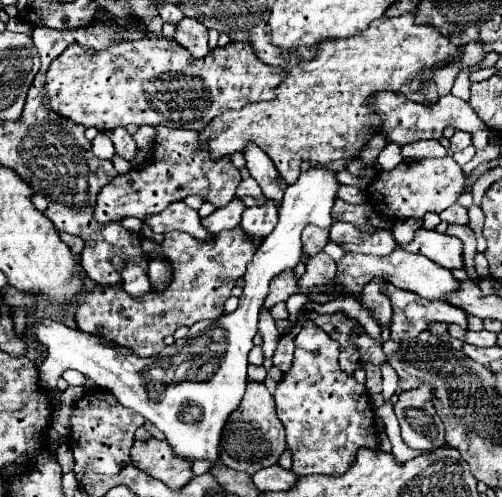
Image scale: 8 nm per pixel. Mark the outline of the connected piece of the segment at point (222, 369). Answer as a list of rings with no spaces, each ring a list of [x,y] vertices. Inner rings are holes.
[[[309,168],[295,184],[287,186],[283,206],[279,208],[279,224],[267,238],[263,238],[261,248],[255,252],[243,276],[245,288],[239,298],[239,308],[213,322],[205,320],[193,324],[185,338],[177,340],[173,346],[165,346],[159,356],[141,358],[135,352],[121,352],[119,348],[105,344],[99,336],[43,318],[43,322],[35,324],[35,338],[49,348],[47,360],[39,366],[43,388],[55,388],[65,370],[79,370],[99,388],[111,392],[123,406],[153,422],[165,434],[175,454],[191,462],[217,462],[219,440],[227,416],[239,406],[245,394],[249,366],[247,354],[253,348],[257,316],[269,292],[269,282],[279,272],[293,269],[301,261],[301,230],[307,224],[321,228],[329,228],[333,224],[331,208],[339,186],[341,182],[337,180],[337,172],[327,168]]]

